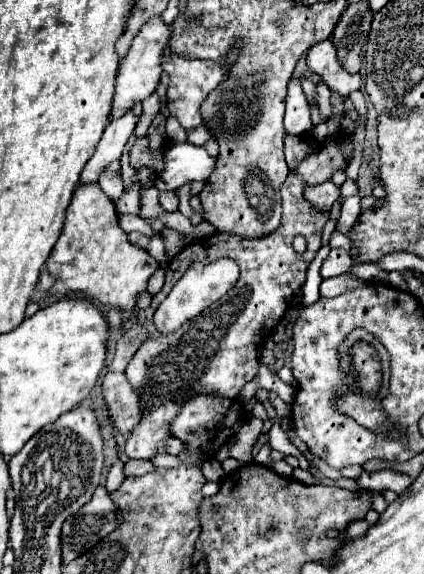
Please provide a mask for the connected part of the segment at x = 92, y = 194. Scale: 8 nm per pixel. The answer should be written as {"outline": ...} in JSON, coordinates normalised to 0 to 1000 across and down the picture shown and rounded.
{"outline":[[[233,319],[186,322],[158,364],[144,413],[111,451],[111,472],[130,483],[130,497],[116,510],[200,510],[215,524],[257,531],[300,549],[318,538],[323,514],[347,503],[347,490],[370,465],[370,451],[361,451],[342,434],[304,423],[300,406],[276,389],[276,364]]]}

